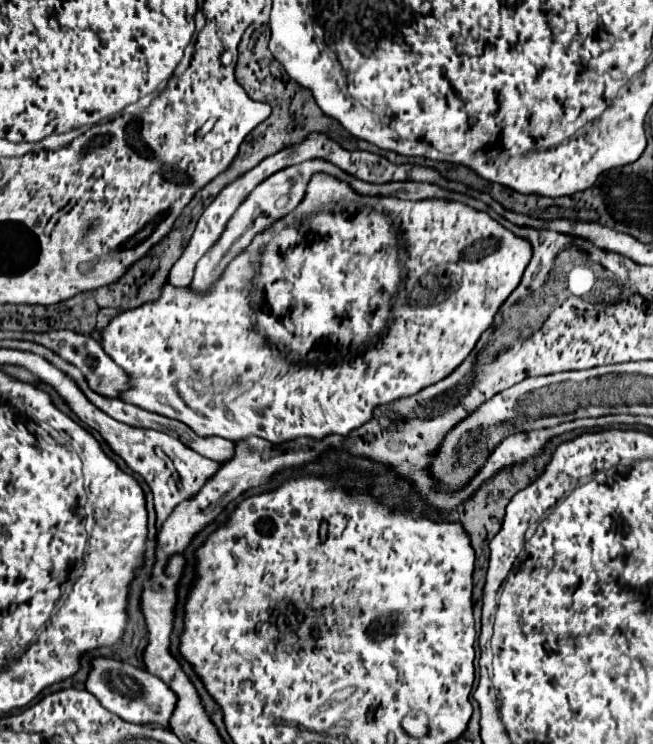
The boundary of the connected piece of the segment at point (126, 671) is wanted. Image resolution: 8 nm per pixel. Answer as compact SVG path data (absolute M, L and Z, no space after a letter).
M96 658L92 662L92 672L86 680L86 690L92 692L100 700L100 704L112 714L118 714L122 720L142 726L156 724L168 728L170 716L174 714L174 704L178 702L178 696L174 696L174 692L162 680L158 680L144 668L136 668L108 658Z

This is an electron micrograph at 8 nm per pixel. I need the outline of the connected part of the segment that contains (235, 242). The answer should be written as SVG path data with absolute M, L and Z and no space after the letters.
M314 158L314 160L306 160L306 162L302 162L302 164L296 164L294 168L282 168L282 172L274 172L272 176L268 176L266 180L262 180L262 184L258 184L258 186L246 196L246 200L240 204L240 208L236 208L236 212L234 212L234 216L228 220L226 230L224 230L224 234L220 236L220 240L198 260L196 270L194 270L194 280L192 280L194 288L206 290L206 288L224 272L226 264L228 264L240 250L244 250L260 230L264 230L266 226L270 226L274 220L286 216L288 212L292 212L292 210L298 206L298 202L302 200L310 176L312 176L314 172L318 172L318 168L324 170L324 172L328 172L328 174L332 174L332 172L330 172L328 168L324 168L324 166L326 166L326 164L324 164L322 158Z

